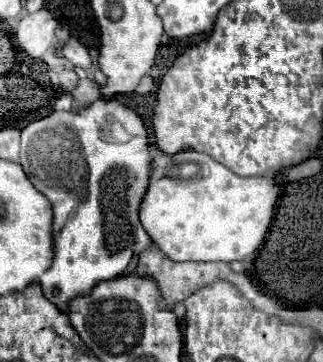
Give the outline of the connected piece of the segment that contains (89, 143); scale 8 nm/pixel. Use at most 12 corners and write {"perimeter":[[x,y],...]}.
{"perimeter":[[118,99],[22,129],[54,209],[48,301],[136,271],[146,125]]}

